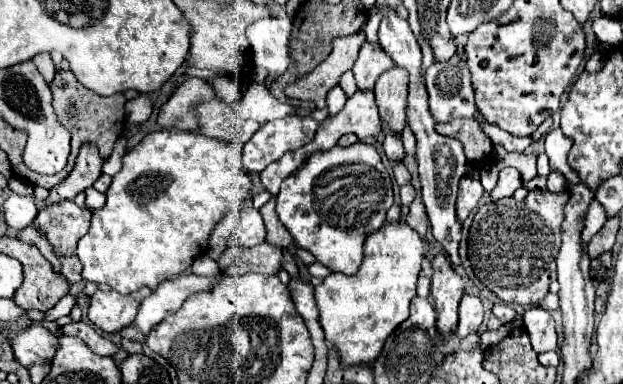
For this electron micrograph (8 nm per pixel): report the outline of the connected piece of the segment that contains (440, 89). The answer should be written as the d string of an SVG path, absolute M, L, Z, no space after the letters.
M456 54L446 62L432 64L424 80L430 94L430 112L436 122L472 118L476 106L466 60L460 60Z

